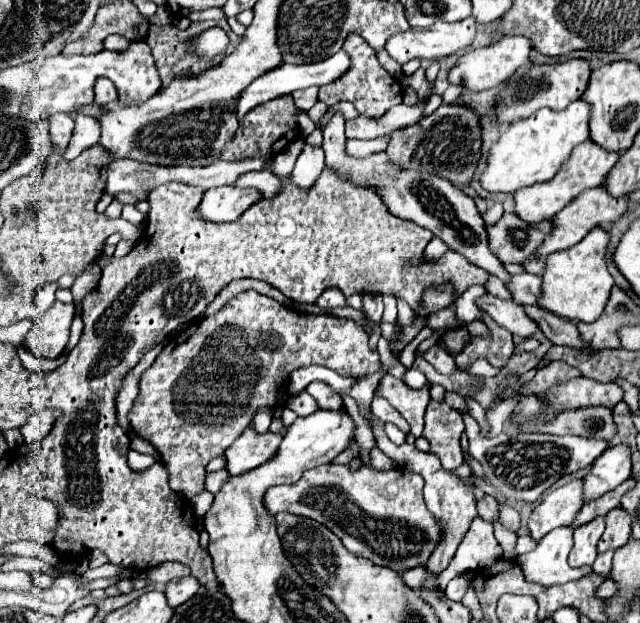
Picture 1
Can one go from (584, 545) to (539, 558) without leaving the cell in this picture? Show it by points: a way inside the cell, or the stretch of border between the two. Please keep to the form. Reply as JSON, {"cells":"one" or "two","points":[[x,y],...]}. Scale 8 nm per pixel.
{"cells":"two","points":[[574,529],[574,544],[573,548],[571,548],[568,557],[569,566],[571,566],[571,568],[576,569],[590,567]]}

